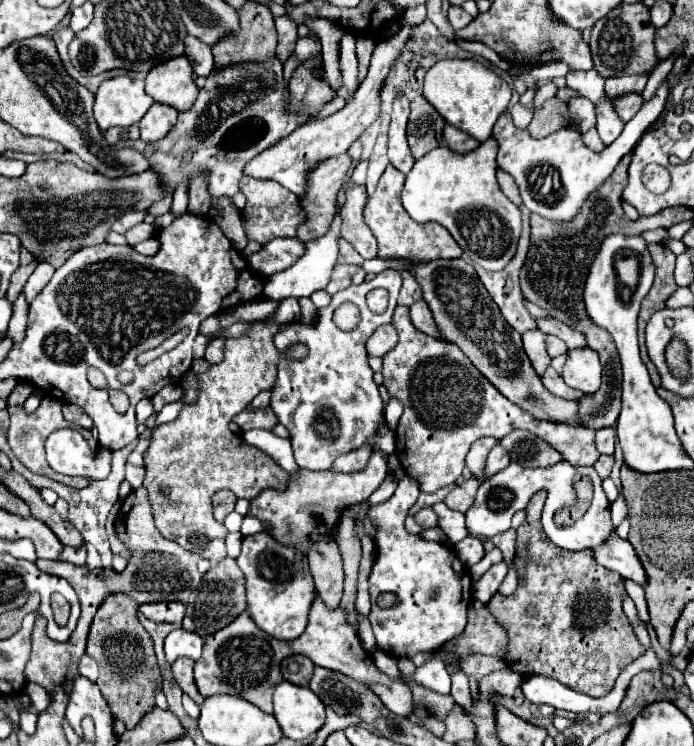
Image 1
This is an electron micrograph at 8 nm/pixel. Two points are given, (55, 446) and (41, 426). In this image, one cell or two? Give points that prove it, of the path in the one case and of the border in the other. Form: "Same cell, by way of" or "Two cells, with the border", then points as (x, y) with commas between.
Two cells, with the border (68, 427), (53, 431), (49, 438), (46, 439), (45, 451), (48, 465), (56, 472), (62, 473), (67, 477), (86, 477), (92, 480), (92, 482)

